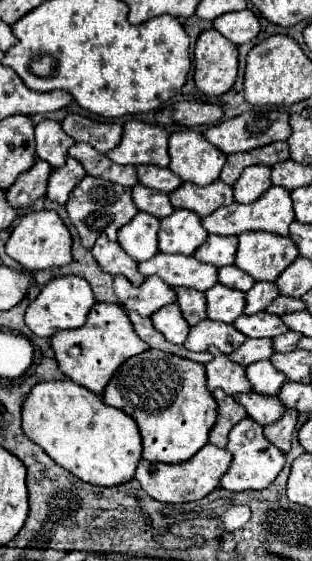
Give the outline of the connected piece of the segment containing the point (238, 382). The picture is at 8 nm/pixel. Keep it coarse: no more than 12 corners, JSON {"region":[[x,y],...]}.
{"region":[[218,348],[206,364],[208,390],[222,388],[230,396],[252,390],[240,364]]}

